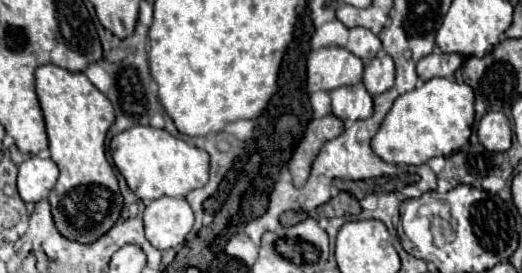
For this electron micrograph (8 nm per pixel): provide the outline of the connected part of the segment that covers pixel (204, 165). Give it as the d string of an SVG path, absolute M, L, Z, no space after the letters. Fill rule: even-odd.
M150 125L130 127L110 139L110 151L112 161L126 179L130 191L134 191L134 195L142 201L152 201L164 195L186 197L188 191L208 183L208 153L178 137L172 137L164 129L154 129Z

